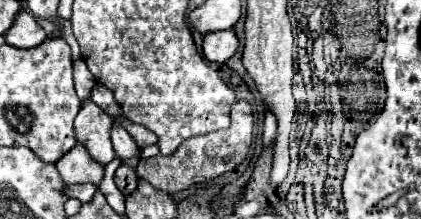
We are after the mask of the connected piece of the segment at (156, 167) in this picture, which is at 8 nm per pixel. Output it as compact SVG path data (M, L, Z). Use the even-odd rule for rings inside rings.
M235 100L229 114L231 114L229 128L193 136L193 138L181 142L181 146L169 156L157 154L153 158L141 158L137 164L139 178L147 180L157 190L175 194L175 192L187 190L193 184L201 184L201 182L213 180L229 170L235 170L249 154L249 146L251 146L251 138L253 138L253 110L247 100Z

